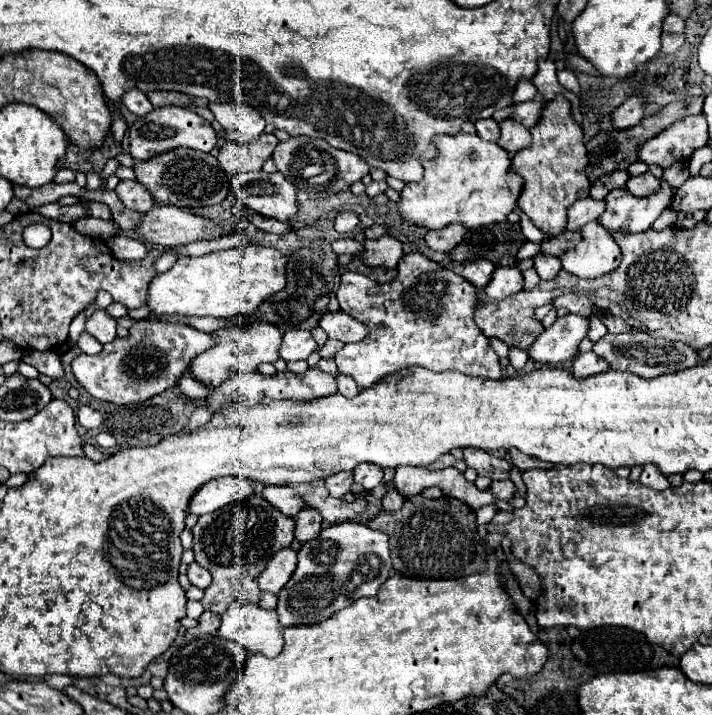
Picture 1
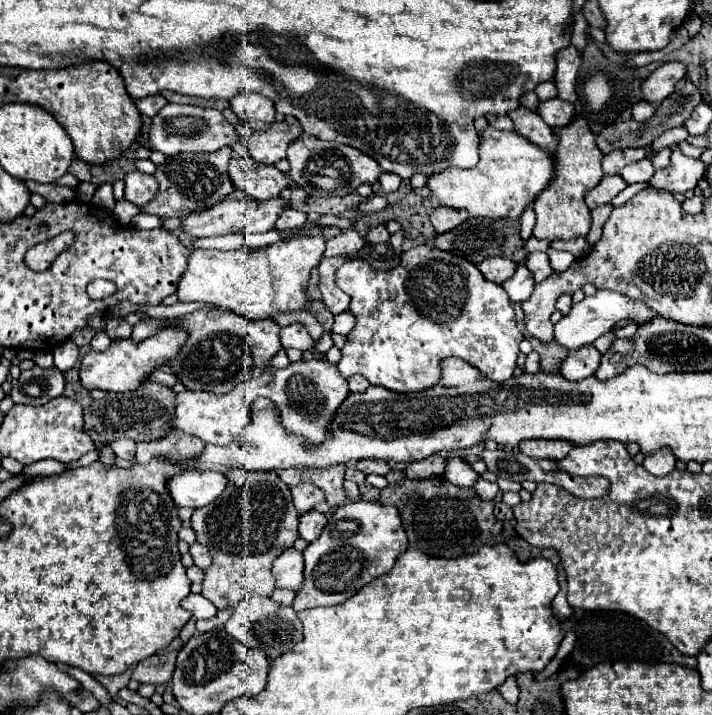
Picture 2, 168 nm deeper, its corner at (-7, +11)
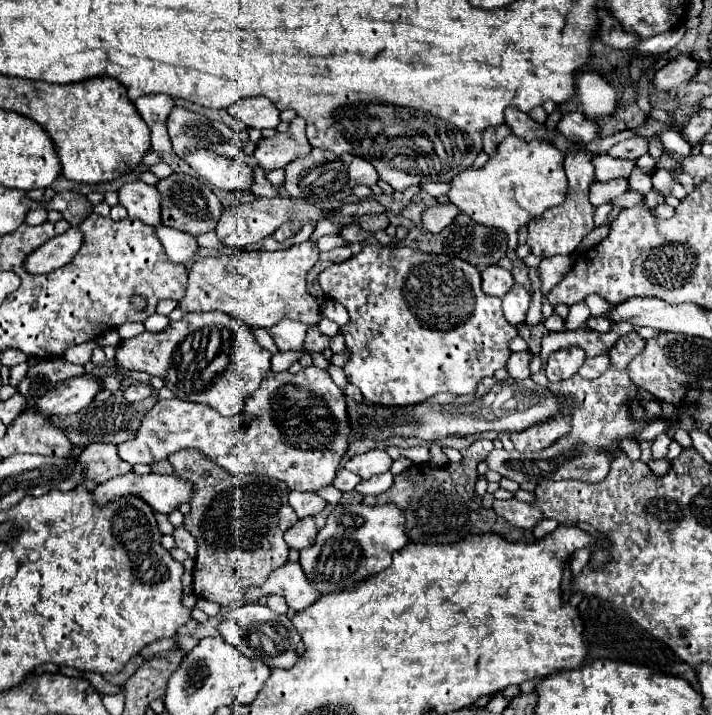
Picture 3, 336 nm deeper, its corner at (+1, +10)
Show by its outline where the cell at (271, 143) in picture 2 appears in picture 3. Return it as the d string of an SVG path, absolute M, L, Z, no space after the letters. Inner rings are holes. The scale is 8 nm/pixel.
M297 116L293 122L289 122L287 134L277 134L269 140L261 138L253 156L265 170L273 170L285 168L295 158L309 154L309 150L311 146L305 138L305 120Z

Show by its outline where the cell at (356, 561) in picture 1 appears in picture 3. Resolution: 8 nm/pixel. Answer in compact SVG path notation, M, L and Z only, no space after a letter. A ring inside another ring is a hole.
M345 504L335 506L327 516L325 526L319 530L313 546L301 550L301 568L309 582L321 592L341 592L355 584L383 572L391 566L391 554L407 544L405 536L405 516L393 504L385 506L365 506L365 504Z

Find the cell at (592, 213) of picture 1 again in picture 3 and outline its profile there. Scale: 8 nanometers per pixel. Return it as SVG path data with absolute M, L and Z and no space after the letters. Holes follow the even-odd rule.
M619 178L619 180L609 180L609 182L593 182L591 184L591 192L589 192L589 202L597 208L601 204L611 202L613 198L617 198L619 194L623 194L627 190L627 180Z

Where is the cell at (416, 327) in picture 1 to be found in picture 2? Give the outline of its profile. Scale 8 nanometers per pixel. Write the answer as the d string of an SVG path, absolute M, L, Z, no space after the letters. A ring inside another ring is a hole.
M417 245L401 253L399 265L389 271L373 269L363 259L349 259L335 271L335 283L351 297L349 311L357 319L355 327L347 335L345 347L341 349L343 357L337 363L337 369L345 379L351 375L363 375L371 385L379 385L395 393L421 393L439 383L441 361L451 355L461 357L493 381L503 383L513 377L519 343L525 335L517 325L507 291L501 285L485 281L483 273L471 261L437 247Z

